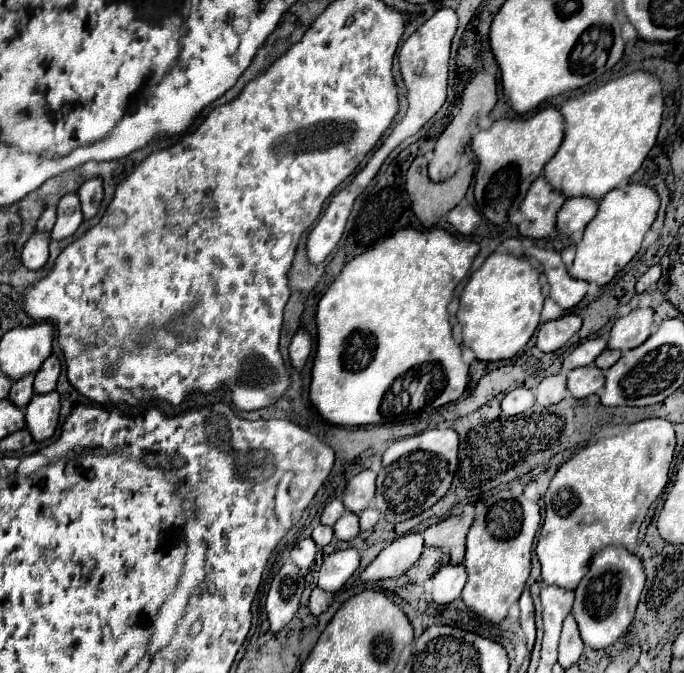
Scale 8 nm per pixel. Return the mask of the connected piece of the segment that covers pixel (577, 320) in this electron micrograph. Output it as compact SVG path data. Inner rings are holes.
M565 314L557 320L541 324L537 332L537 348L543 352L555 352L581 328L581 316L579 314Z

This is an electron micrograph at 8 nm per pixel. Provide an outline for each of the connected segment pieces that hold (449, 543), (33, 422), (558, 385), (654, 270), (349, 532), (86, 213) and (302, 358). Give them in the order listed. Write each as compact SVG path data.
M467 504L457 516L449 516L425 530L425 546L435 546L451 556L453 564L463 562L465 536L475 520L475 506Z
M33 394L33 400L25 408L27 428L33 434L33 440L47 440L51 438L57 422L59 422L59 394Z
M555 374L545 378L539 388L535 390L535 400L539 406L551 406L561 402L567 396L567 386L565 386L567 378L563 374Z
M651 266L639 280L637 280L637 292L645 292L661 278L661 266Z
M347 510L337 520L337 524L333 526L333 530L335 530L335 538L339 538L339 540L353 540L359 534L359 530L361 530L359 528L359 516Z
M91 178L87 180L81 188L79 188L79 200L81 200L81 212L85 222L89 222L91 218L97 216L99 206L103 202L103 188L101 188L101 180L99 178Z
M299 328L297 334L293 336L291 344L289 344L289 356L291 356L291 366L293 368L303 368L305 366L309 354L311 354L311 346L313 346L311 334L305 328Z

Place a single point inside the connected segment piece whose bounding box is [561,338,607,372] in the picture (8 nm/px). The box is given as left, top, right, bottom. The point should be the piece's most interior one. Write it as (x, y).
(586, 352)

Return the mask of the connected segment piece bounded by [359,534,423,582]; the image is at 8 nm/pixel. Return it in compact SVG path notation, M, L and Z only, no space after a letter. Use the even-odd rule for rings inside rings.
M423 534L401 536L393 540L387 548L383 548L359 578L361 582L371 582L401 576L419 560L421 552L423 552Z

